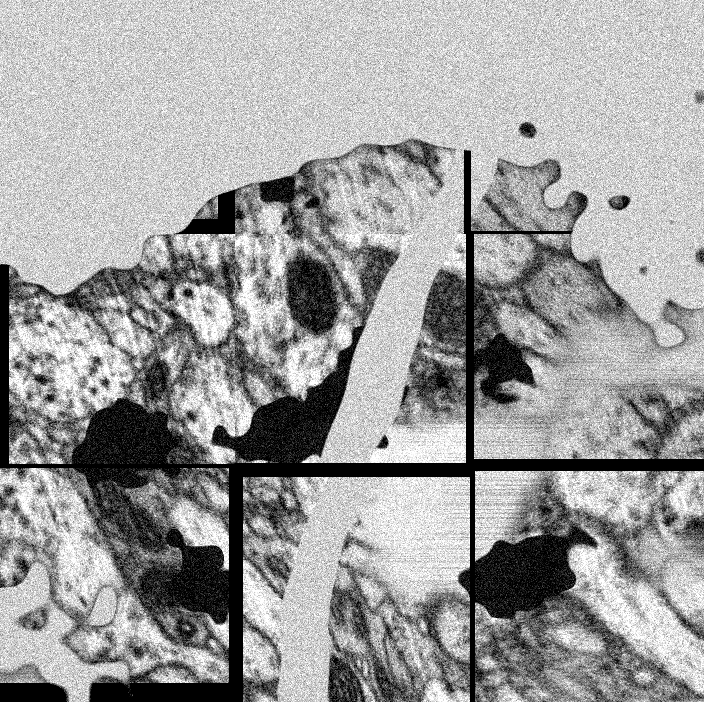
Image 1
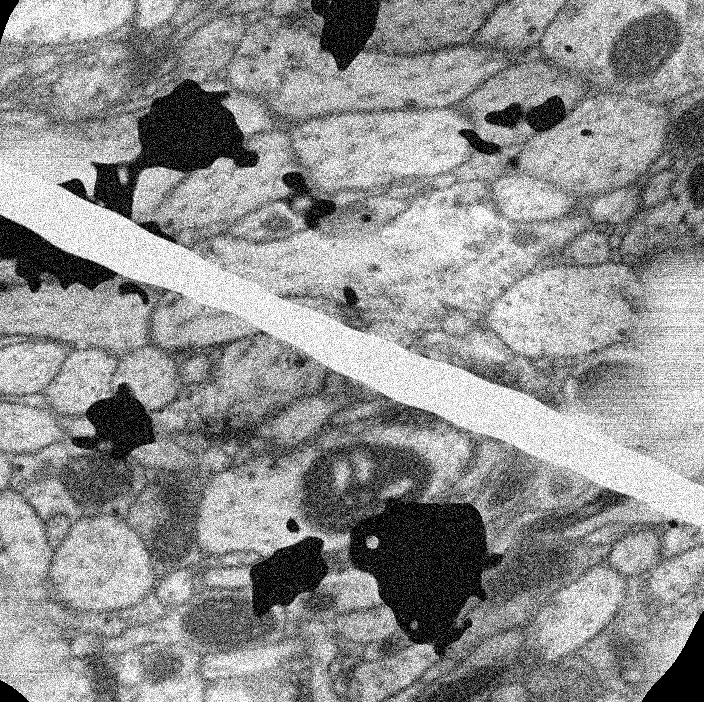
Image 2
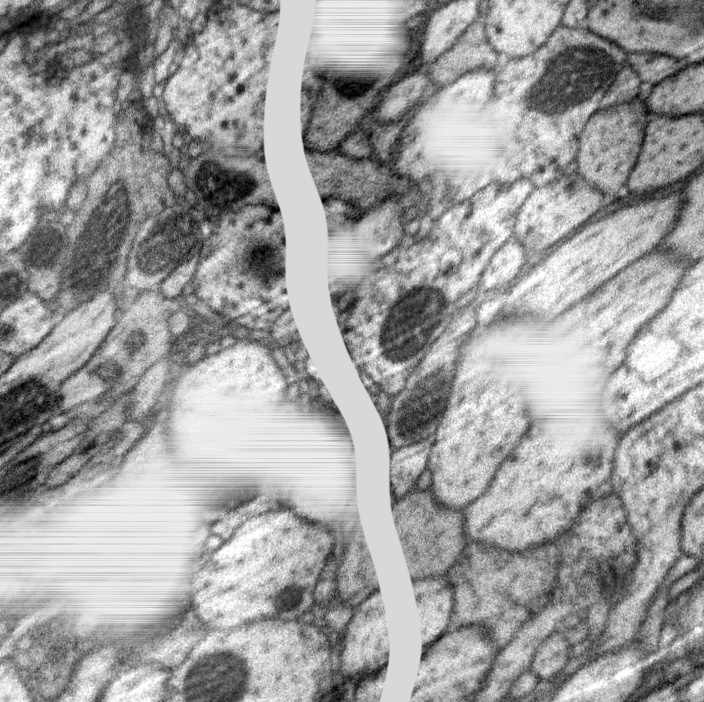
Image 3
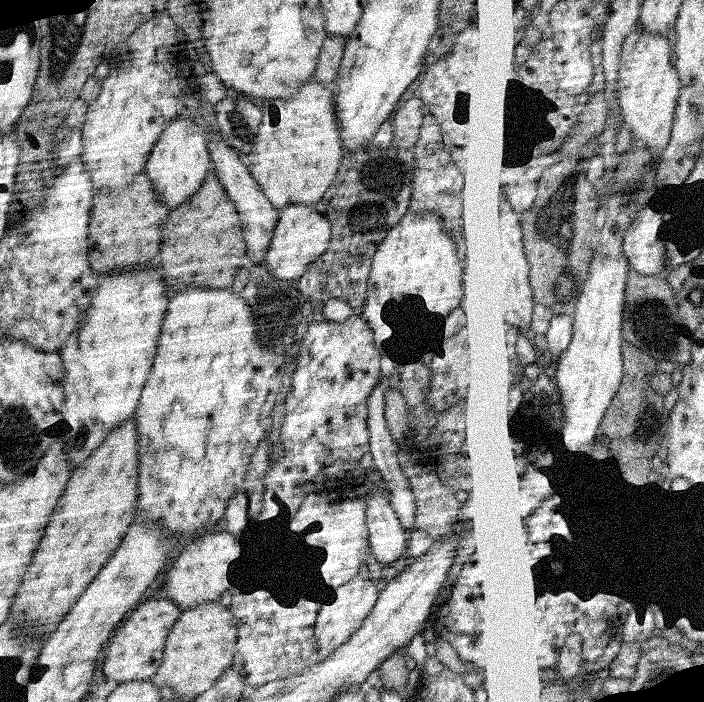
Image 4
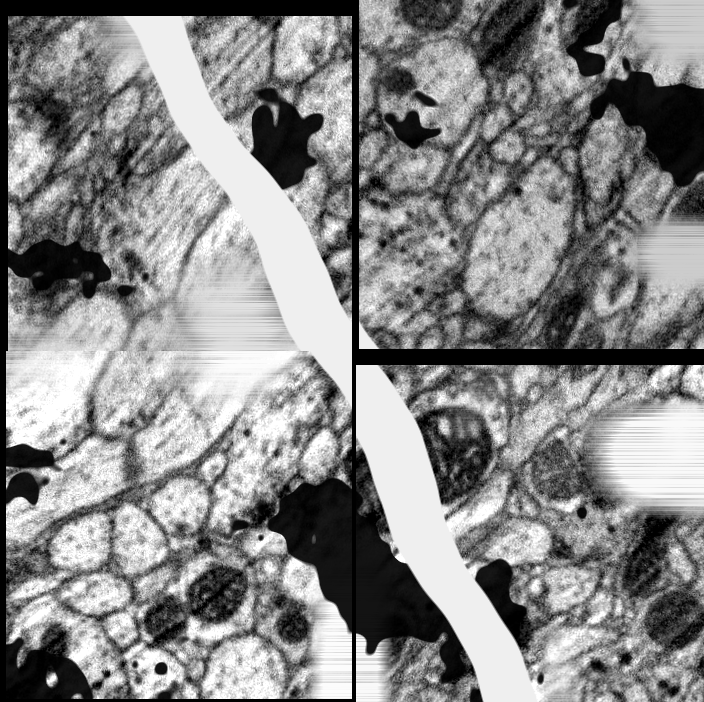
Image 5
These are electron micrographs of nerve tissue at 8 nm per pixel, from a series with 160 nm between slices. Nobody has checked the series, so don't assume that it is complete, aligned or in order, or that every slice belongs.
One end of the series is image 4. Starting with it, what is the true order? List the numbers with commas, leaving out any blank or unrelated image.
4, 1, 3, 5, 2

